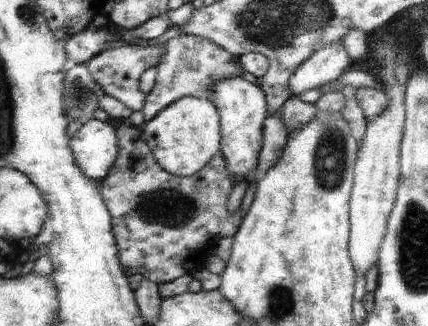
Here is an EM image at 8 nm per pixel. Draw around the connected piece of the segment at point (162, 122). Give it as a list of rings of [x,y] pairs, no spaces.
[[[184,96],[145,122],[141,137],[163,170],[188,177],[205,167],[220,152],[220,114],[210,100]]]

